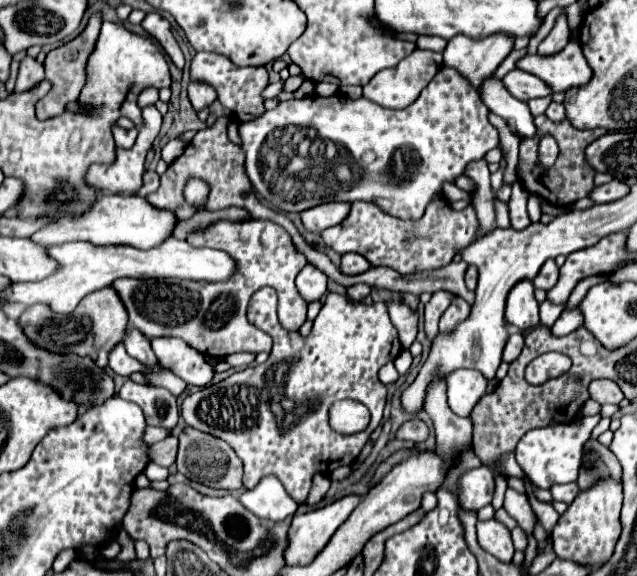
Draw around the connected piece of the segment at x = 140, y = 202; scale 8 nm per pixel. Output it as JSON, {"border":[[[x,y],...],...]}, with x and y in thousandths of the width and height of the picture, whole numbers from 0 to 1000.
{"border":[[[163,337],[144,365],[138,365],[129,375],[119,378],[97,378],[88,385],[78,385],[72,396],[60,399],[50,417],[60,424],[100,424],[100,420],[119,420],[119,417],[138,417],[144,424],[204,424],[214,431],[239,431],[245,424],[254,424],[264,417],[283,382],[276,382],[273,368],[239,361],[229,344],[217,337]]]}

